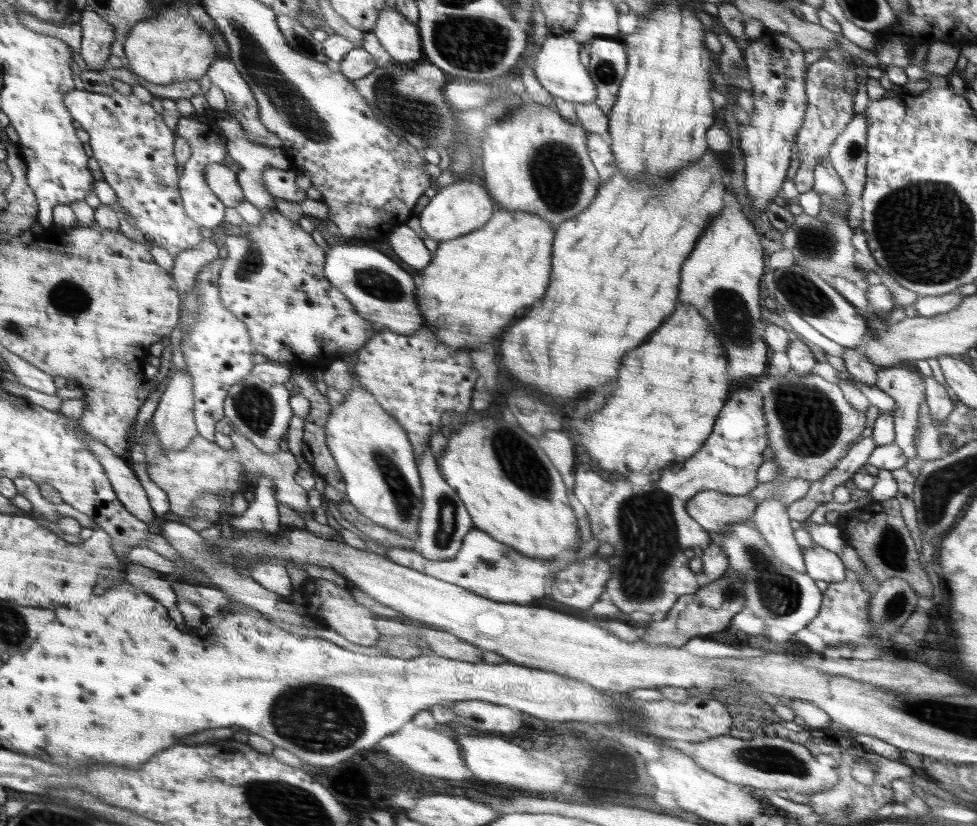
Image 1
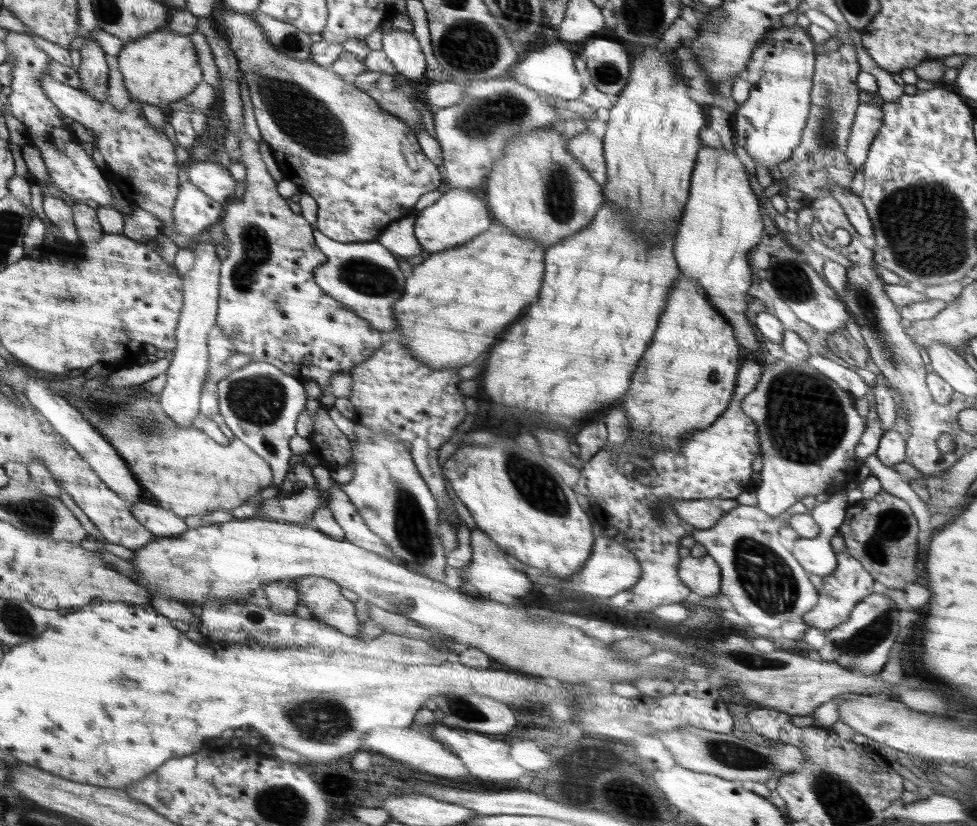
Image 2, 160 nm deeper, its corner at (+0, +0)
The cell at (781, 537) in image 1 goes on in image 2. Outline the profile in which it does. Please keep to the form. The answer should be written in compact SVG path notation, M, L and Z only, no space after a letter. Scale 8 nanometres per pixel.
M776 360L762 367L760 382L744 397L741 407L746 416L756 423L759 455L762 457L761 480L753 488L757 494L755 505L766 514L777 517L805 496L818 496L823 492L838 494L846 491L848 484L858 480L858 470L863 466L863 461L856 456L855 448L867 425L858 415L853 394L810 368L807 362Z

